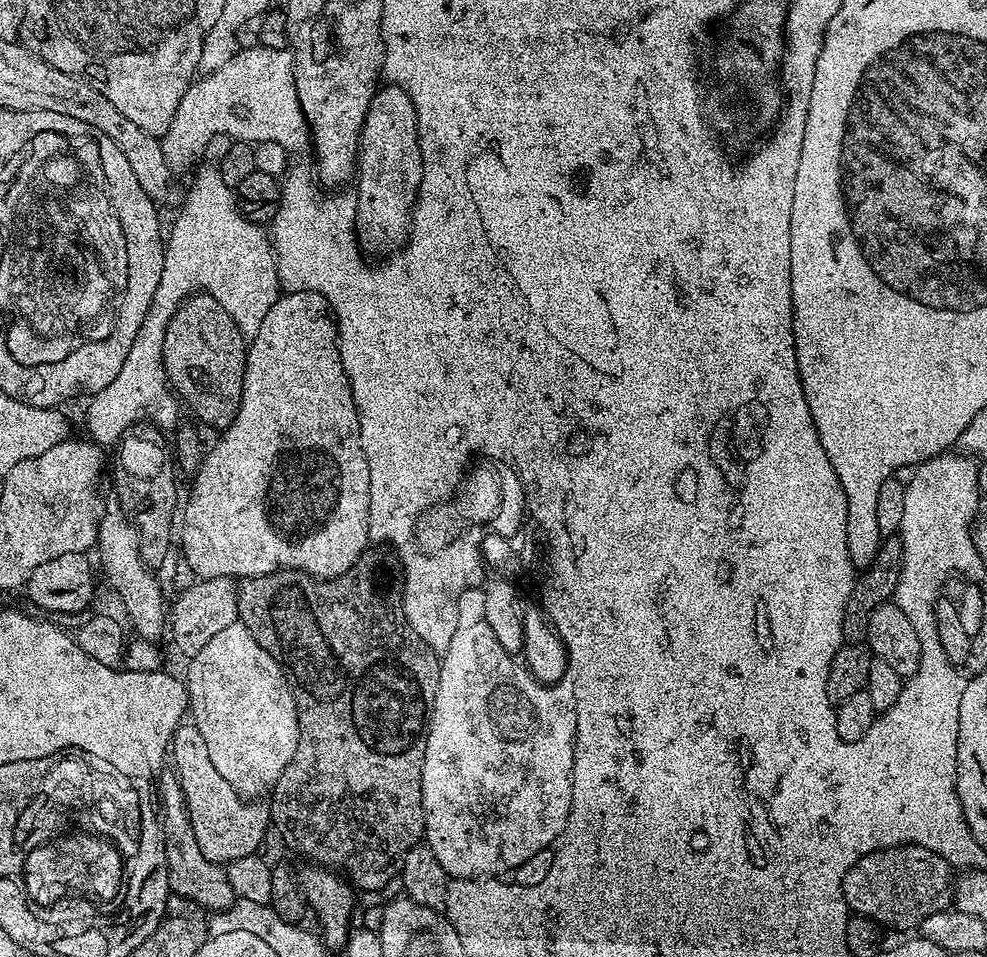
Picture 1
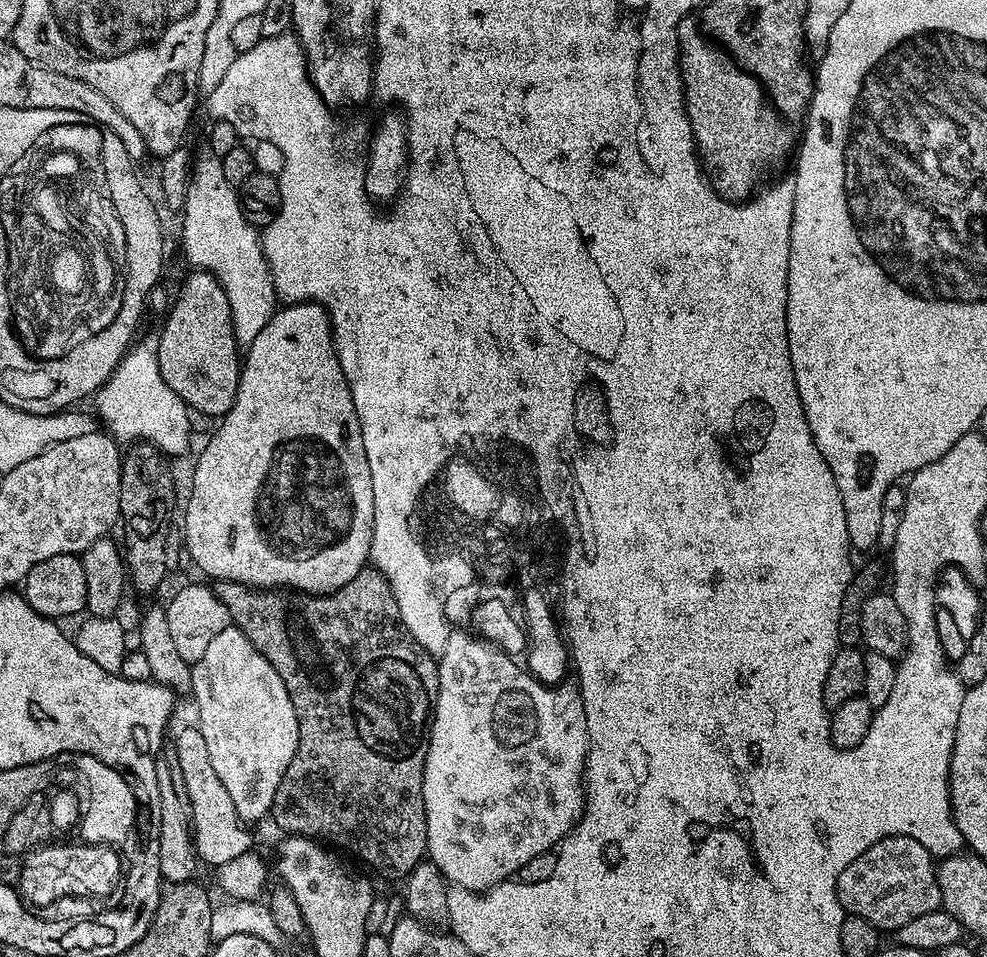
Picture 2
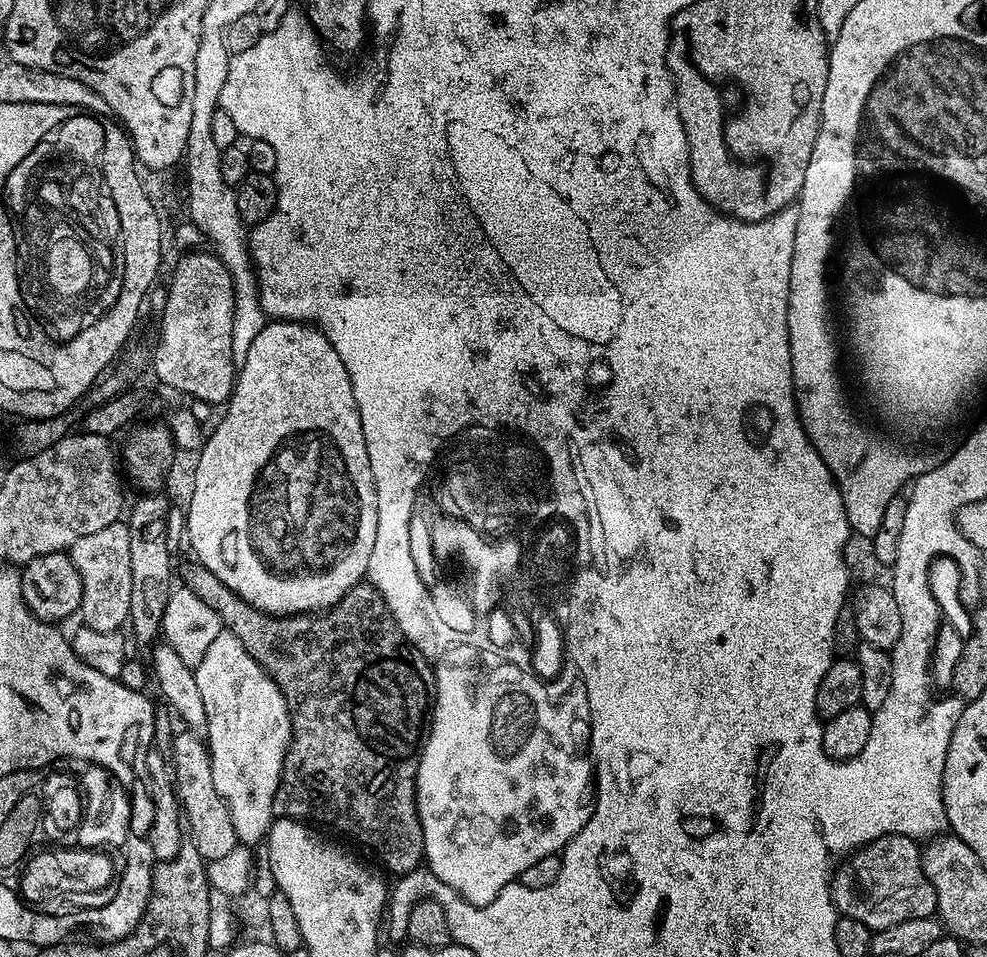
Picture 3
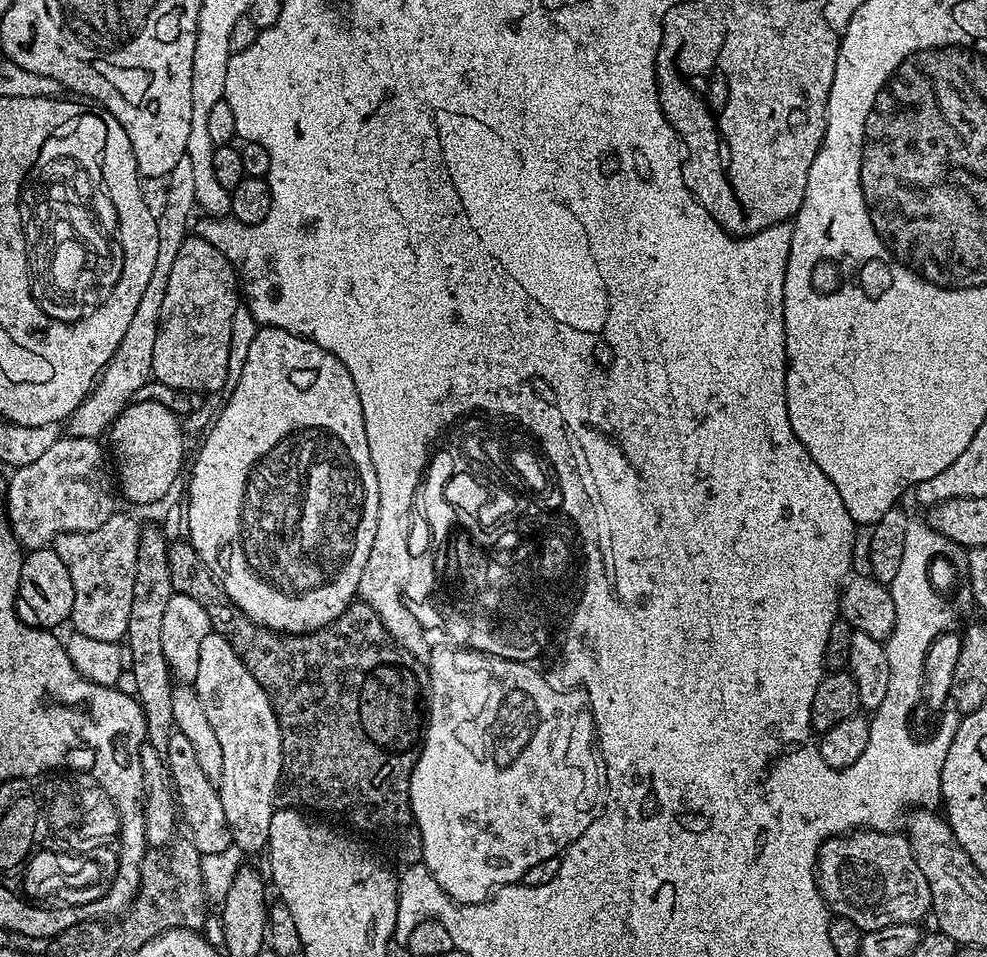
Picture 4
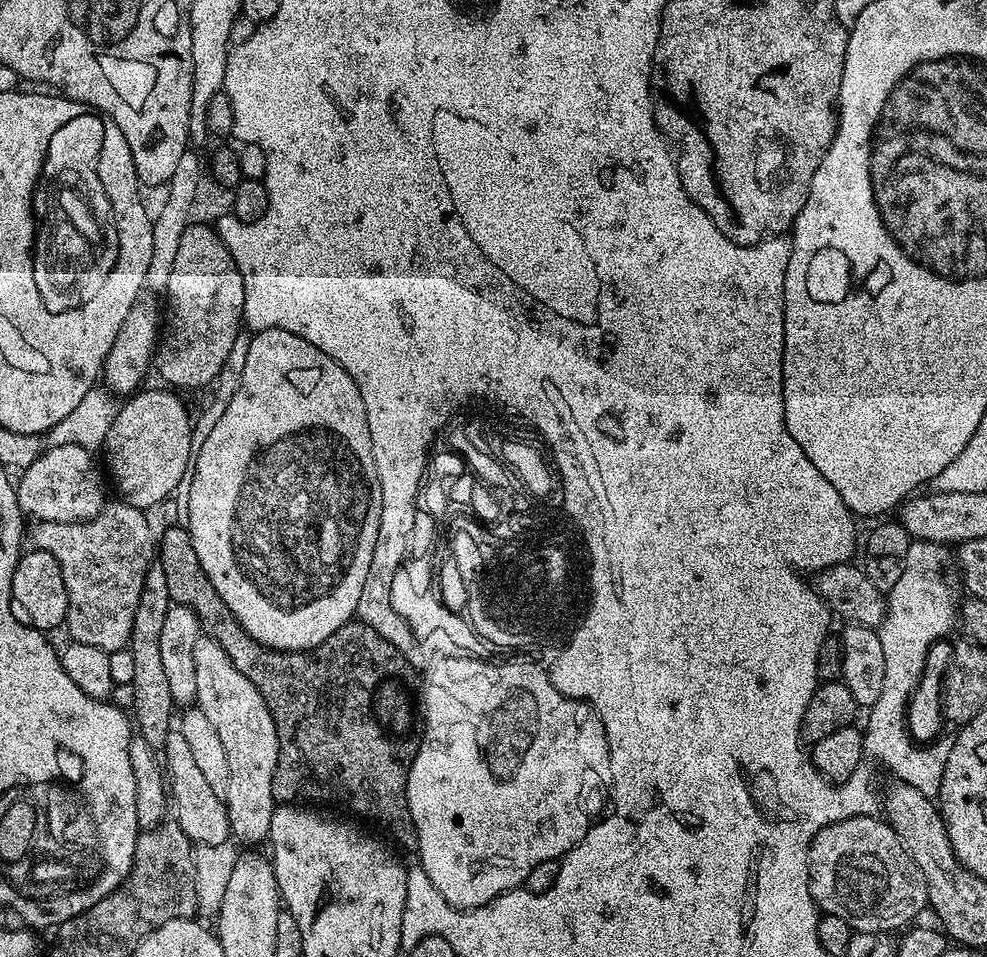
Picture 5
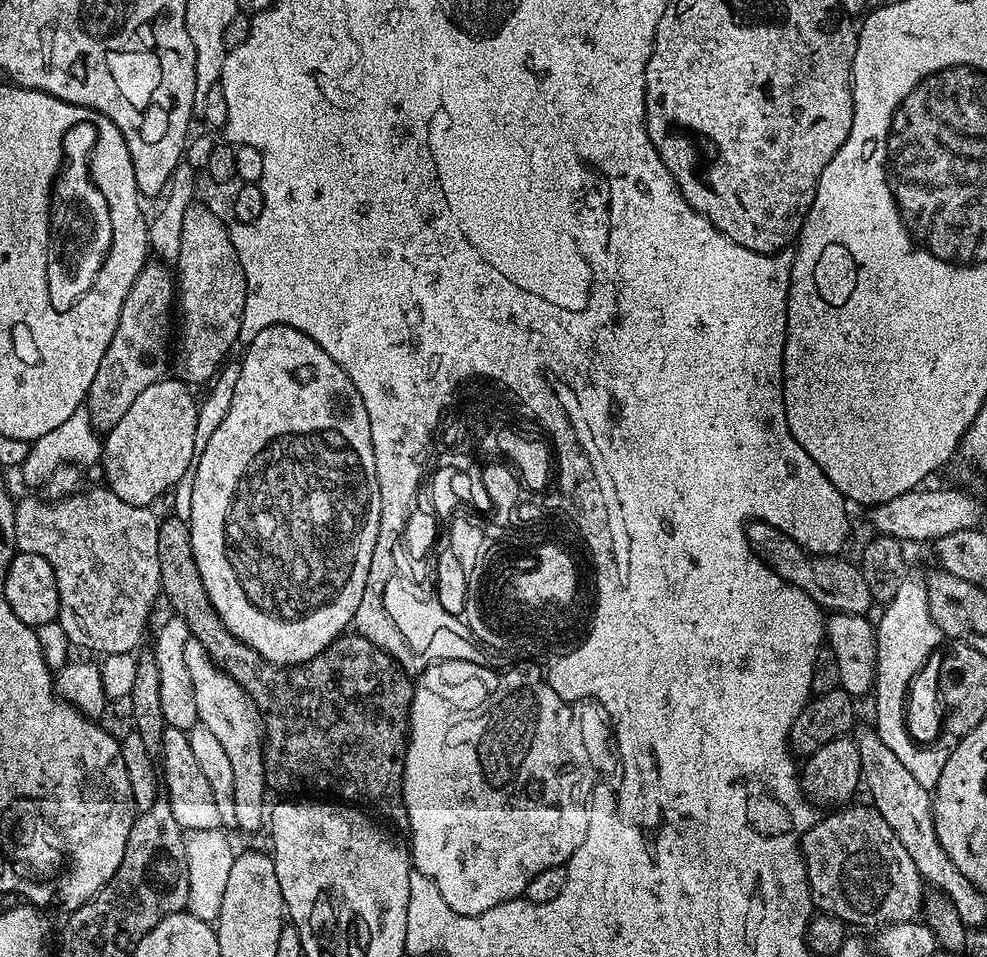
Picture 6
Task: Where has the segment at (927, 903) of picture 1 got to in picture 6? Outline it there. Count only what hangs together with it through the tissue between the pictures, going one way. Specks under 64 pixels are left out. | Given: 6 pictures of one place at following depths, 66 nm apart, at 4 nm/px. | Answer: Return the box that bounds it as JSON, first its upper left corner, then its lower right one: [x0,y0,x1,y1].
[800,806,926,930]

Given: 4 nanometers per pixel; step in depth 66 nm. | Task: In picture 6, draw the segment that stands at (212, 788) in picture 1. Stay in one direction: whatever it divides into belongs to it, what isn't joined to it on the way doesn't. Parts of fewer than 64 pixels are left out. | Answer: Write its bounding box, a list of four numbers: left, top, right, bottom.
[158,727,220,833]

